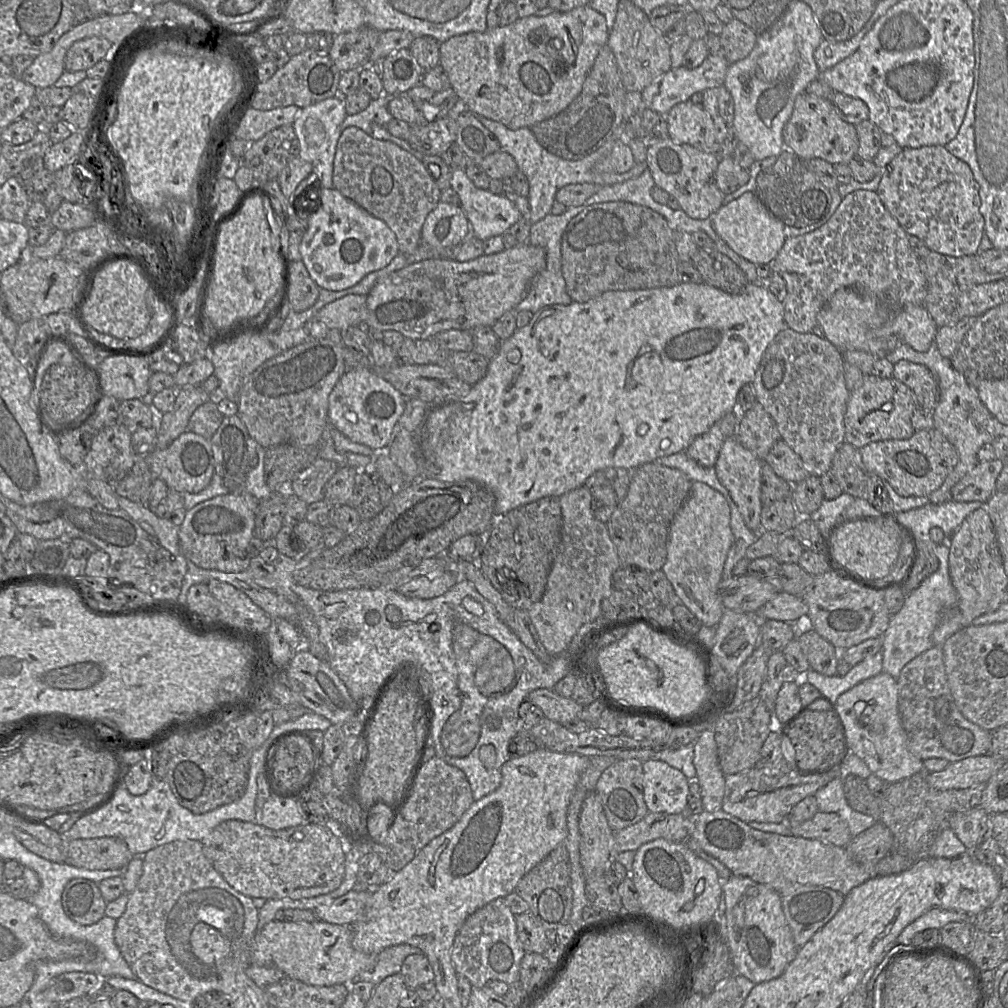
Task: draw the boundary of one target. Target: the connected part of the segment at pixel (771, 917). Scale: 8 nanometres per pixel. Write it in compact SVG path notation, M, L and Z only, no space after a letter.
M731 875L722 881L725 899L723 939L731 955L736 973L759 984L779 977L795 958L798 948L786 921L781 895L751 878Z

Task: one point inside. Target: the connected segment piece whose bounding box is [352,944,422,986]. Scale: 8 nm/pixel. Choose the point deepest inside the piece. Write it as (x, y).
(389, 961)

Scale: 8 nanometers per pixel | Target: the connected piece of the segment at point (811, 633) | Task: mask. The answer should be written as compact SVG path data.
M814 628L798 634L797 640L810 668L825 676L837 673L838 650Z

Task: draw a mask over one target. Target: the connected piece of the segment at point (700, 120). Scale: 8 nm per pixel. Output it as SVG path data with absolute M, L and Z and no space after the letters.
M690 101L674 105L665 116L669 138L676 144L689 144L706 153L718 156L712 117Z

